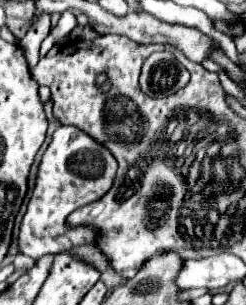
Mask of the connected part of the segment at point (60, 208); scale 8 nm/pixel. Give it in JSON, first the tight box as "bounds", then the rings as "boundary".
{"bounds":[19,126,117,260],"boundary":[[[59,126],[43,152],[35,188],[27,204],[27,212],[19,230],[19,252],[39,260],[47,254],[59,254],[73,246],[83,246],[95,240],[95,230],[89,226],[69,228],[65,218],[79,206],[99,200],[113,184],[117,162],[107,148],[101,148],[91,136],[85,136],[79,128]]]}

